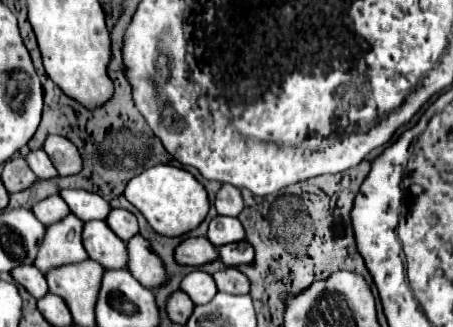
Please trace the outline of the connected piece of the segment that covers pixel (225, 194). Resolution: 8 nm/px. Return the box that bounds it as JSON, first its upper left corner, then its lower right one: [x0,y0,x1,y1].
[215,185,243,217]

